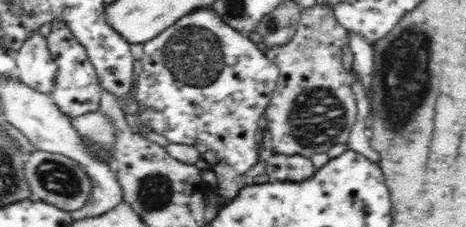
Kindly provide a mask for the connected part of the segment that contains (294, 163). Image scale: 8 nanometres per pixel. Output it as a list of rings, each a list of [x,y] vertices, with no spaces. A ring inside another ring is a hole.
[[[272,153],[266,157],[265,170],[273,181],[302,182],[312,178],[317,168],[309,157]]]

